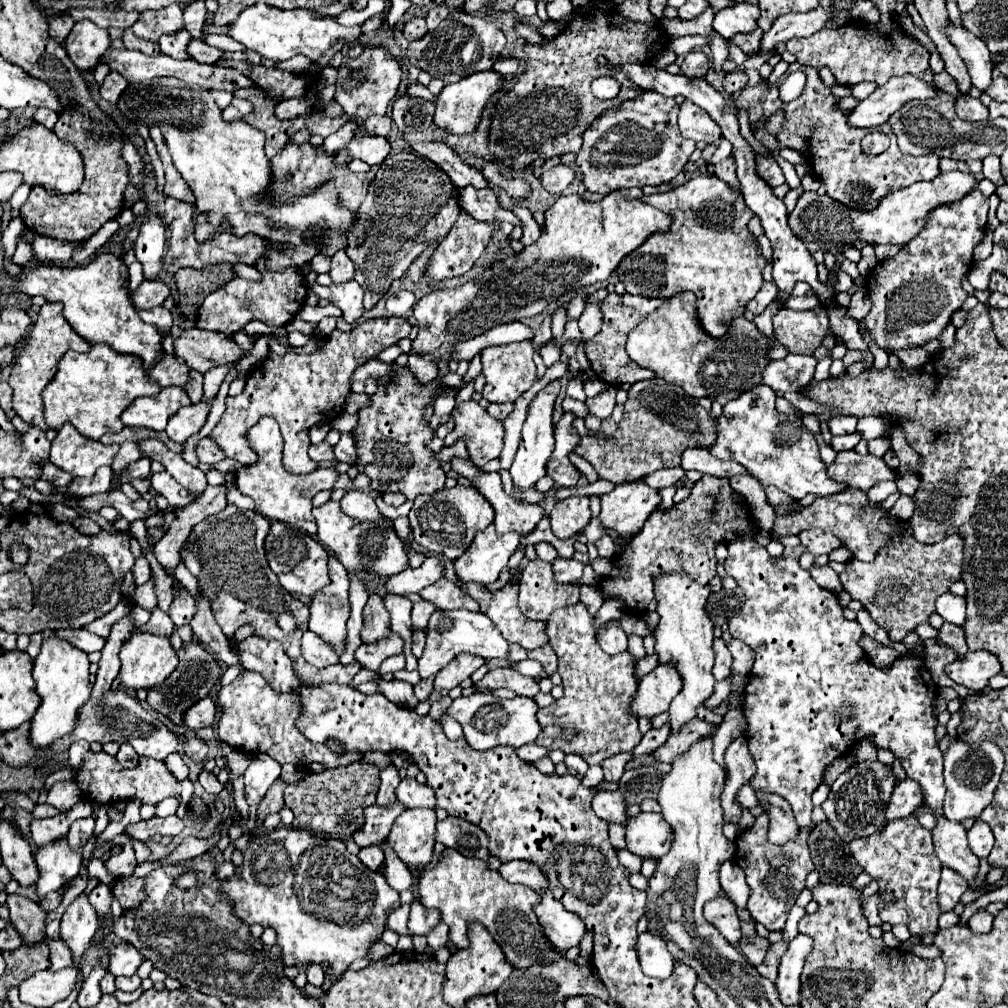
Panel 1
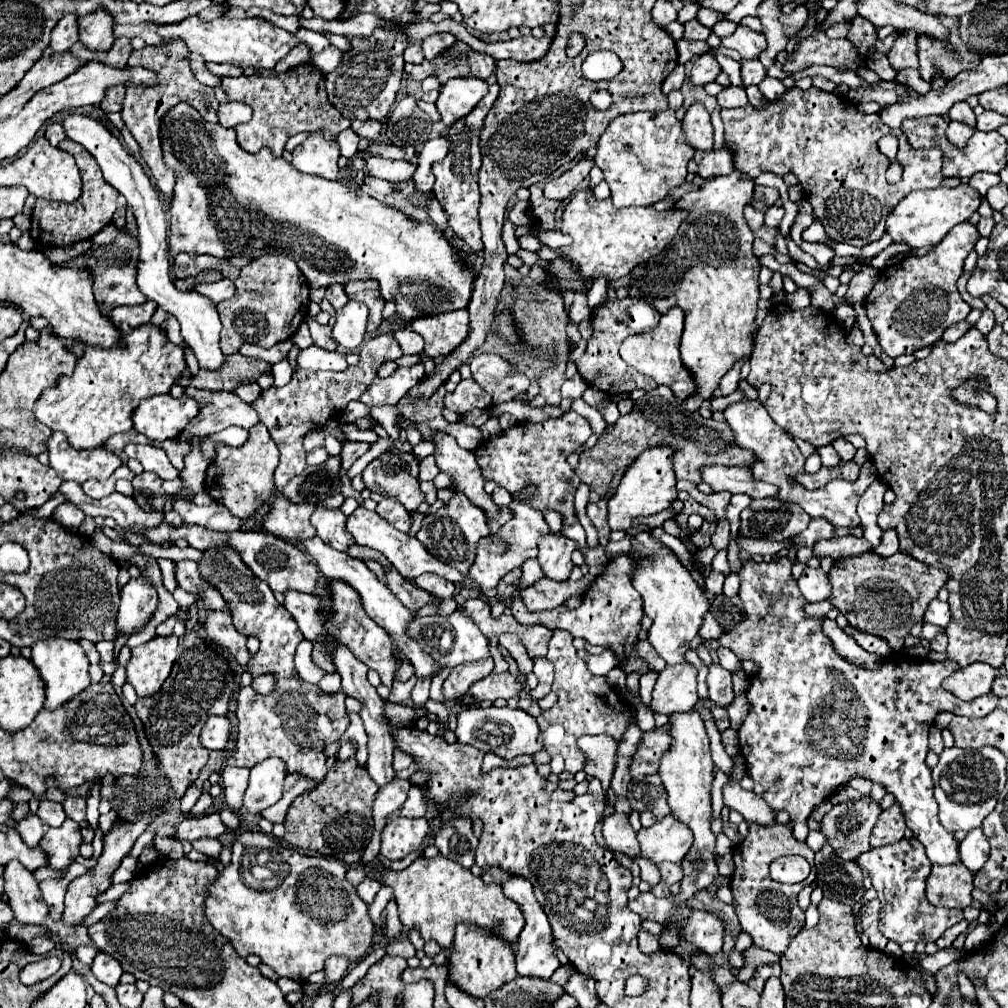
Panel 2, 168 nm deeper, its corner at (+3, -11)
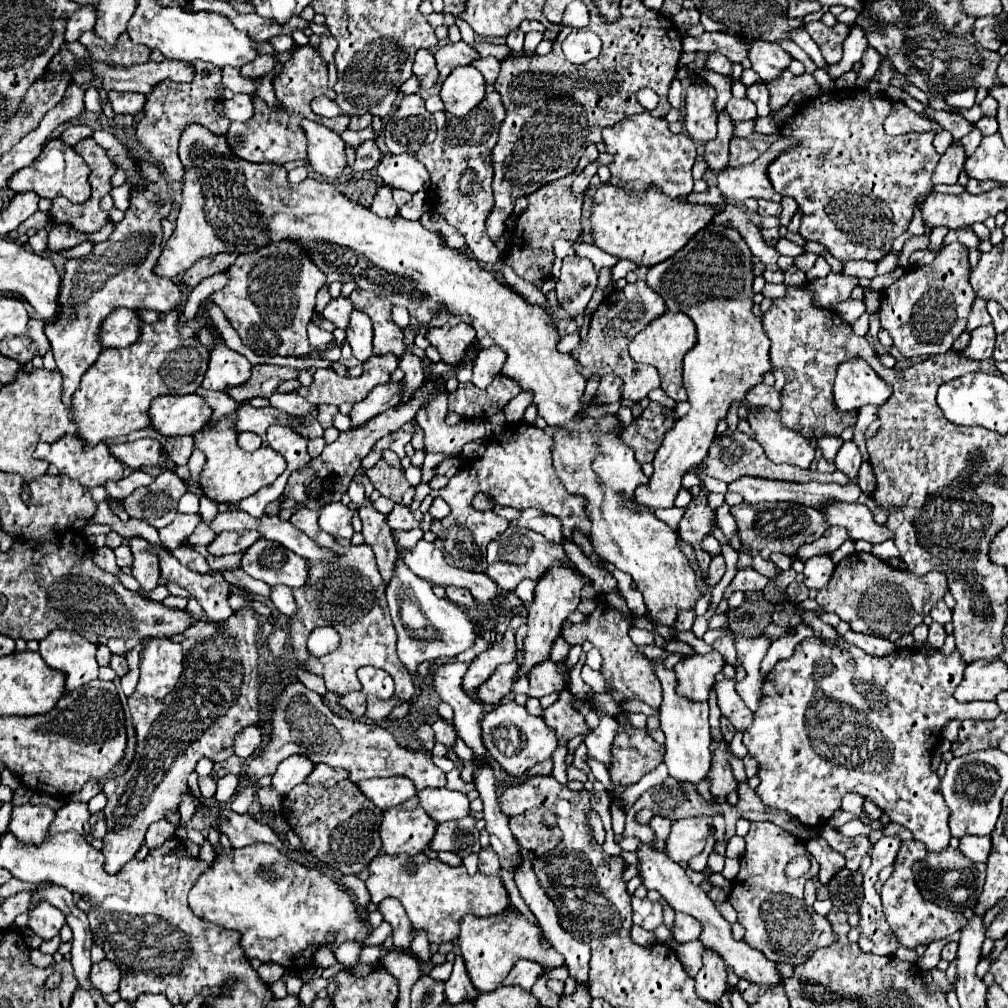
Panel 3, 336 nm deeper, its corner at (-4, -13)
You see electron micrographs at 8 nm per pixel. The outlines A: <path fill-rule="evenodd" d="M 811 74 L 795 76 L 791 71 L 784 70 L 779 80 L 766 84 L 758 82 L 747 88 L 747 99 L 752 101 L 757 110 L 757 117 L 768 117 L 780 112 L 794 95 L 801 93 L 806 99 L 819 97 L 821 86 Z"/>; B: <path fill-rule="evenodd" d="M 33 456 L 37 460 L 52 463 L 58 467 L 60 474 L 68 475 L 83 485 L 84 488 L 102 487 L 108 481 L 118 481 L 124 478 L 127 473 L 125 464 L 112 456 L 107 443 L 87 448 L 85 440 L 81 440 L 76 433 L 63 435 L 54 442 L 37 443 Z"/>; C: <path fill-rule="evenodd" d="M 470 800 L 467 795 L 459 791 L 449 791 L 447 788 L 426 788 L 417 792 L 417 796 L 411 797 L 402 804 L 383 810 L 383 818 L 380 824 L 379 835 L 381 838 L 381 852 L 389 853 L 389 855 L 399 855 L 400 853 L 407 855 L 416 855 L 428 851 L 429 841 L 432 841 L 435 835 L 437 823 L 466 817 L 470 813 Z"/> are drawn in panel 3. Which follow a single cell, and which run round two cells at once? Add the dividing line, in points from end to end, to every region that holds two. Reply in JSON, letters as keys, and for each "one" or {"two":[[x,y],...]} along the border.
{"A":{"two":[[766,84],[769,111],[772,114]]},"B":"one","C":{"two":[[418,796],[423,809],[437,822]]}}

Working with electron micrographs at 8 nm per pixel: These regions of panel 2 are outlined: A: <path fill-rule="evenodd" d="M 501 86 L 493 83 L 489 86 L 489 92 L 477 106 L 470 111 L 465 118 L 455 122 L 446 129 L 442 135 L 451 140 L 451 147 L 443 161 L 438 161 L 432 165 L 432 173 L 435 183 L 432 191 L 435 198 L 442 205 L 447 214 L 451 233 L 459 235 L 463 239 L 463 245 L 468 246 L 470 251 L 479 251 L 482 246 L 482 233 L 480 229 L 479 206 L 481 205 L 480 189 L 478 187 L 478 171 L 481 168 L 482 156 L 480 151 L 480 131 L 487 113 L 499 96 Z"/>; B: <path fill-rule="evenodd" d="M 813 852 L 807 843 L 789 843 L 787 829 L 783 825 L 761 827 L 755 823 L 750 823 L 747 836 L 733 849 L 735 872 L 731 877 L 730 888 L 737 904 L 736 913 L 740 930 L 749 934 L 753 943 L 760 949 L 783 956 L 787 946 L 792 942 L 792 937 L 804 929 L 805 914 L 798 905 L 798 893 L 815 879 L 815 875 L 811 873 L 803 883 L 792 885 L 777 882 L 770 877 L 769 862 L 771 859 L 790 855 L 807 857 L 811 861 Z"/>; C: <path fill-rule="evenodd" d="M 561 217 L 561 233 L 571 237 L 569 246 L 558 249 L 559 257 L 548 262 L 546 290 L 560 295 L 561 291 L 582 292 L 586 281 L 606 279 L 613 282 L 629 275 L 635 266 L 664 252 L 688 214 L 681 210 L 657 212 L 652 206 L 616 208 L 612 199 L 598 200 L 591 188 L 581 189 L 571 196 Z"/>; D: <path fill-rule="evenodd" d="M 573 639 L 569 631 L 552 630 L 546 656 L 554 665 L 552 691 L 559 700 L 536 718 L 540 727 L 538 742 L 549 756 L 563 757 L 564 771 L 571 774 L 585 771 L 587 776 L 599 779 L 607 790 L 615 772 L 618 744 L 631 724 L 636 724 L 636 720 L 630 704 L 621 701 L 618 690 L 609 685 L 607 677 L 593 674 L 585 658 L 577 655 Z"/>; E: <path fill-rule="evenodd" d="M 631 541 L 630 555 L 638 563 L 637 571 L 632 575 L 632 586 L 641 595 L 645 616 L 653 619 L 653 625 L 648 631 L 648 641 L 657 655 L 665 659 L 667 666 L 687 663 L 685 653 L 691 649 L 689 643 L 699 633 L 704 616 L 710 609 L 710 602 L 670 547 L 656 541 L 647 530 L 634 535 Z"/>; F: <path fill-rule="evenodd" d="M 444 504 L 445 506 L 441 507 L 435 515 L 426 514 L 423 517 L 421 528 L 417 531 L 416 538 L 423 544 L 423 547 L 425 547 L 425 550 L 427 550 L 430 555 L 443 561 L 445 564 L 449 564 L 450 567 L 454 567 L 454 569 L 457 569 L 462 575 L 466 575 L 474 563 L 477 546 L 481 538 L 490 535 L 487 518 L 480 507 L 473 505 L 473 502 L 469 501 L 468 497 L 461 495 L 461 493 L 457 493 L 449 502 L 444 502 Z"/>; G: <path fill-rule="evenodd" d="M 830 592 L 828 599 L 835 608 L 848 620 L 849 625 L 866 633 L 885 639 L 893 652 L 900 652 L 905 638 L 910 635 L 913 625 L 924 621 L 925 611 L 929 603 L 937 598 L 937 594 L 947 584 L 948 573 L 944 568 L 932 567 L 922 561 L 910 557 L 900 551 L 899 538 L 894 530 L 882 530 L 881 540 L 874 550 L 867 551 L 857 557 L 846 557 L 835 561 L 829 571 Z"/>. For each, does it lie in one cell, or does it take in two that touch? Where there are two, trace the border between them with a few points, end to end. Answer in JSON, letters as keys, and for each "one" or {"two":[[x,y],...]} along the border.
{"A":"one","B":"one","C":"one","D":{"two":[[617,744],[605,733],[582,735],[576,742],[587,759],[583,767],[584,770]]},"E":"one","F":"one","G":{"two":[[899,550],[888,556],[874,551]]}}

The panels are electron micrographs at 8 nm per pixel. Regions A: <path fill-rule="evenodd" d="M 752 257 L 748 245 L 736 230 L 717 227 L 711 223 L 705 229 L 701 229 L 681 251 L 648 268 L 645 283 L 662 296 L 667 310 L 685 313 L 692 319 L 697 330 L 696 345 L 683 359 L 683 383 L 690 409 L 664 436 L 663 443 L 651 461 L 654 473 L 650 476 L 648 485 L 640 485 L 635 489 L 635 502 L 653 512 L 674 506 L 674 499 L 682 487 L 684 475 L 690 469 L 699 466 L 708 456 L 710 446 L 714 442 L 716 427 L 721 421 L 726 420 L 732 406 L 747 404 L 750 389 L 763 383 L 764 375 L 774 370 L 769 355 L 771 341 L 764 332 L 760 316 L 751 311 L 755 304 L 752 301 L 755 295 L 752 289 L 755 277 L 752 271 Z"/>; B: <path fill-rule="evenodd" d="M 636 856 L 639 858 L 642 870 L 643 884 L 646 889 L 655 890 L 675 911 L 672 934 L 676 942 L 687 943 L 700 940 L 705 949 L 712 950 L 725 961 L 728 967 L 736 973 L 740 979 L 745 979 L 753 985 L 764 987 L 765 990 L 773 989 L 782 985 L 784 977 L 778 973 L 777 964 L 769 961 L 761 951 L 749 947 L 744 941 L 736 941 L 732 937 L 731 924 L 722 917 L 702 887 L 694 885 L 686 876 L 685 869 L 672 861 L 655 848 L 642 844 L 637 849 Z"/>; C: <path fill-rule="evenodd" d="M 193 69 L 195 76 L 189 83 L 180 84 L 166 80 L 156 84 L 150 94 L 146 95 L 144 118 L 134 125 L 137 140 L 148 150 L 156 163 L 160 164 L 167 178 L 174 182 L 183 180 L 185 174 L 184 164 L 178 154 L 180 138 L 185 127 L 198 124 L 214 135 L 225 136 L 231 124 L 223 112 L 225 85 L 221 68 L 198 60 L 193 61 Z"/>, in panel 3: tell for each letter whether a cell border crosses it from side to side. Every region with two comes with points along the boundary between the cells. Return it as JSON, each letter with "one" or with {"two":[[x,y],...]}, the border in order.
{"A":"one","B":{"two":[[675,912],[690,914],[699,922],[702,930],[699,934],[699,939]]},"C":"one"}

